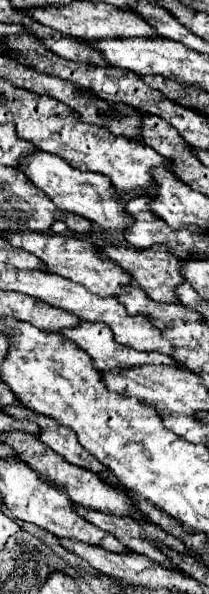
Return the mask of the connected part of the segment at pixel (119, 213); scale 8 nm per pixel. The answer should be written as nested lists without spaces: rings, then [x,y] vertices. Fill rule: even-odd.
[[[34,153],[30,157],[24,159],[24,163],[20,165],[20,169],[30,177],[30,181],[42,189],[56,207],[68,211],[68,213],[76,213],[82,215],[86,219],[90,219],[92,223],[98,223],[104,229],[116,229],[116,231],[124,231],[128,229],[134,219],[132,215],[128,215],[128,211],[124,211],[124,199],[116,193],[116,189],[112,187],[112,181],[100,173],[84,173],[80,169],[74,169],[72,165],[68,165],[64,159],[52,155],[52,153]]]

